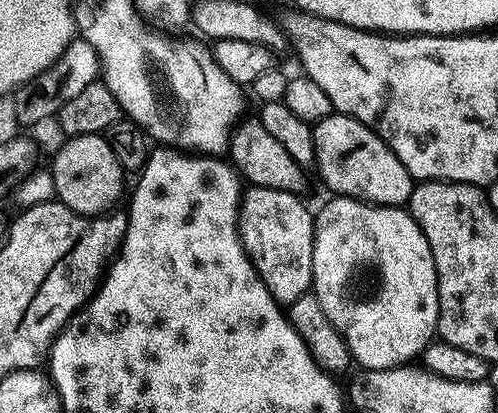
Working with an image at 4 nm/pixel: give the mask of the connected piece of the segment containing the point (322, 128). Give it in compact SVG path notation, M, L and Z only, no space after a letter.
M331 114L313 125L313 129L316 169L334 191L331 193L379 206L402 206L409 201L416 181L377 132L361 124L355 116L341 114Z

